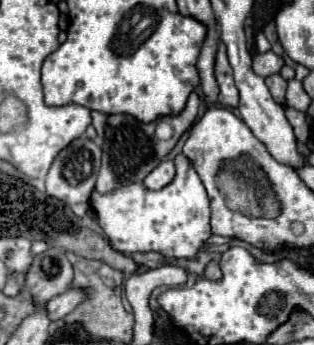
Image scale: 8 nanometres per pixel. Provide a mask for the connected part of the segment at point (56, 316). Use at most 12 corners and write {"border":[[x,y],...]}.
{"border":[[79,288],[55,296],[45,312],[51,322],[61,320],[85,300]]}

